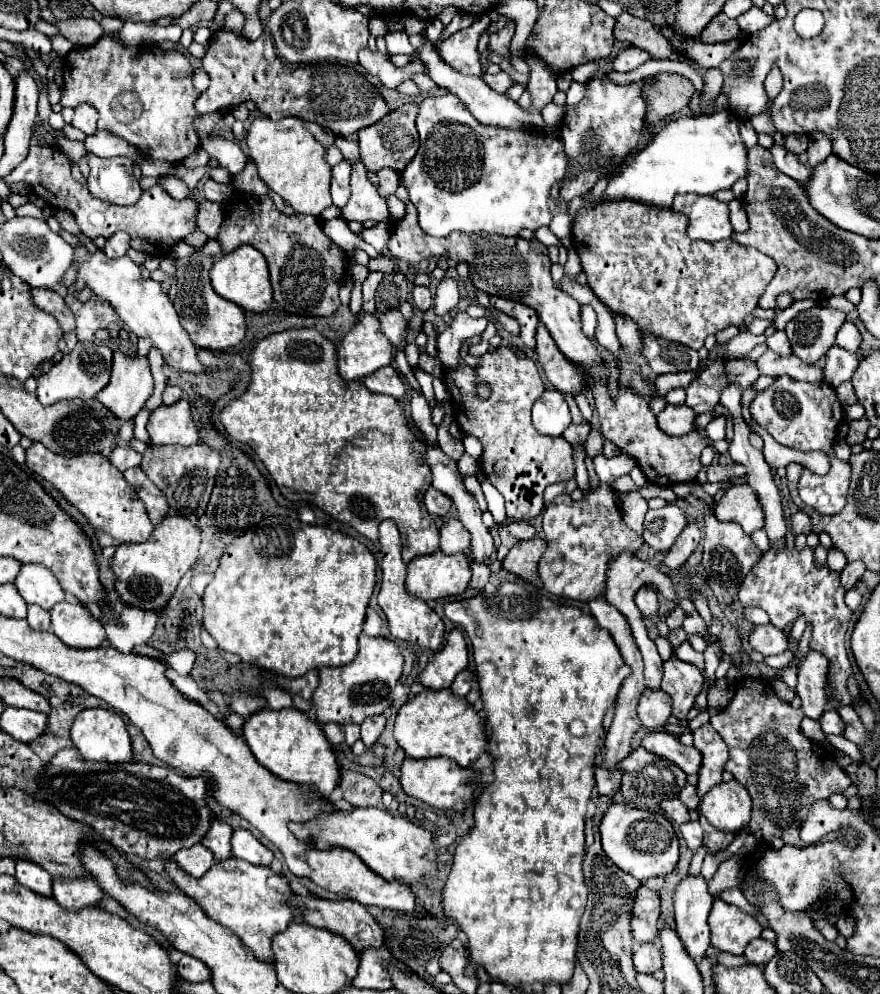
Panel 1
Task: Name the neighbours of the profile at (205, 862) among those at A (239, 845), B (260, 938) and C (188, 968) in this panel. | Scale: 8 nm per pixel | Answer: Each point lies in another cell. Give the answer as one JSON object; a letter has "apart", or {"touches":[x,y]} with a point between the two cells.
{"A":"apart","B":{"touches":[189,873]},"C":"apart"}

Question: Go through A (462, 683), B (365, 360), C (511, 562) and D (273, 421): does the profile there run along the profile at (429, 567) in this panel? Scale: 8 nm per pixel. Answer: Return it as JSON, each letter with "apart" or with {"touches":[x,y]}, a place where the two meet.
{"A":"apart","B":"apart","C":"apart","D":{"touches":[422,555]}}

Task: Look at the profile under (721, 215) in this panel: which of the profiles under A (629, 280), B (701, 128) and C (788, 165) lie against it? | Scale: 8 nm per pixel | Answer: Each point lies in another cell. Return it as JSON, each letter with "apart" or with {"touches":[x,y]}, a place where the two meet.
{"A":{"touches":[688,227]},"B":{"touches":[688,193]},"C":"apart"}

